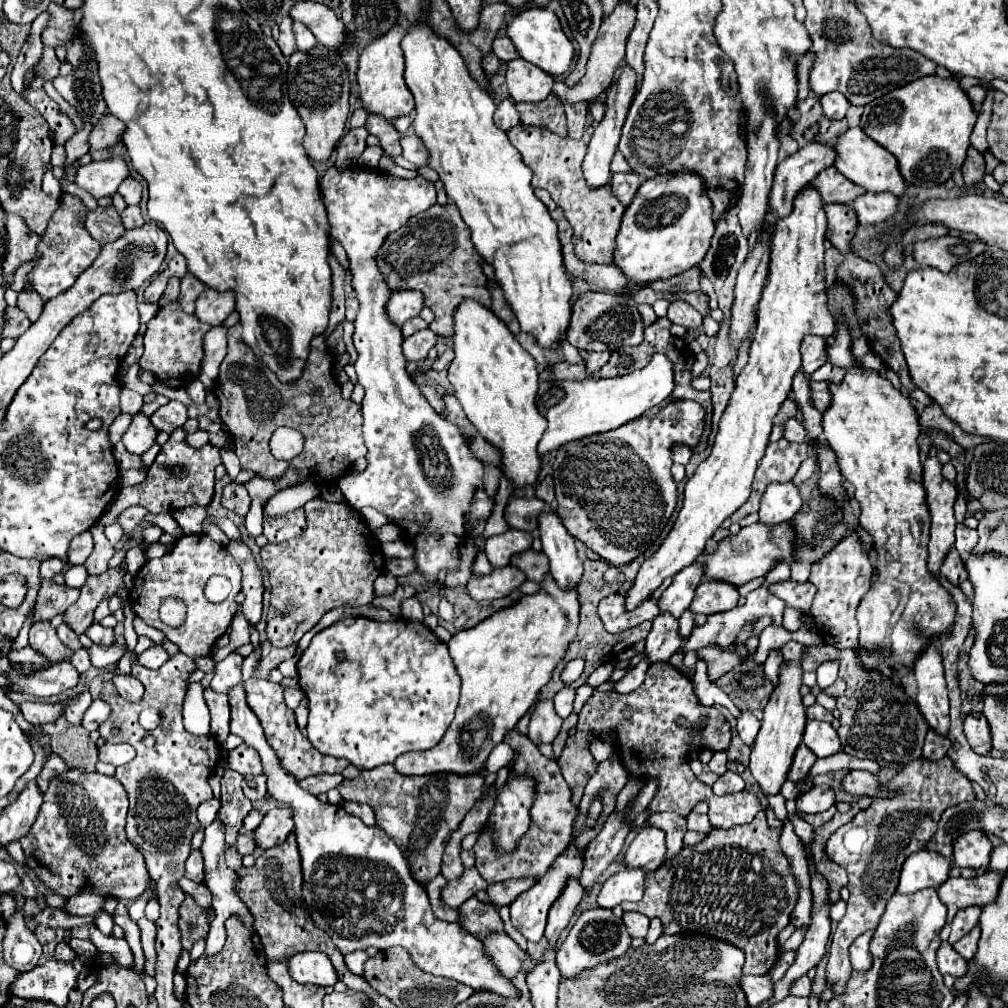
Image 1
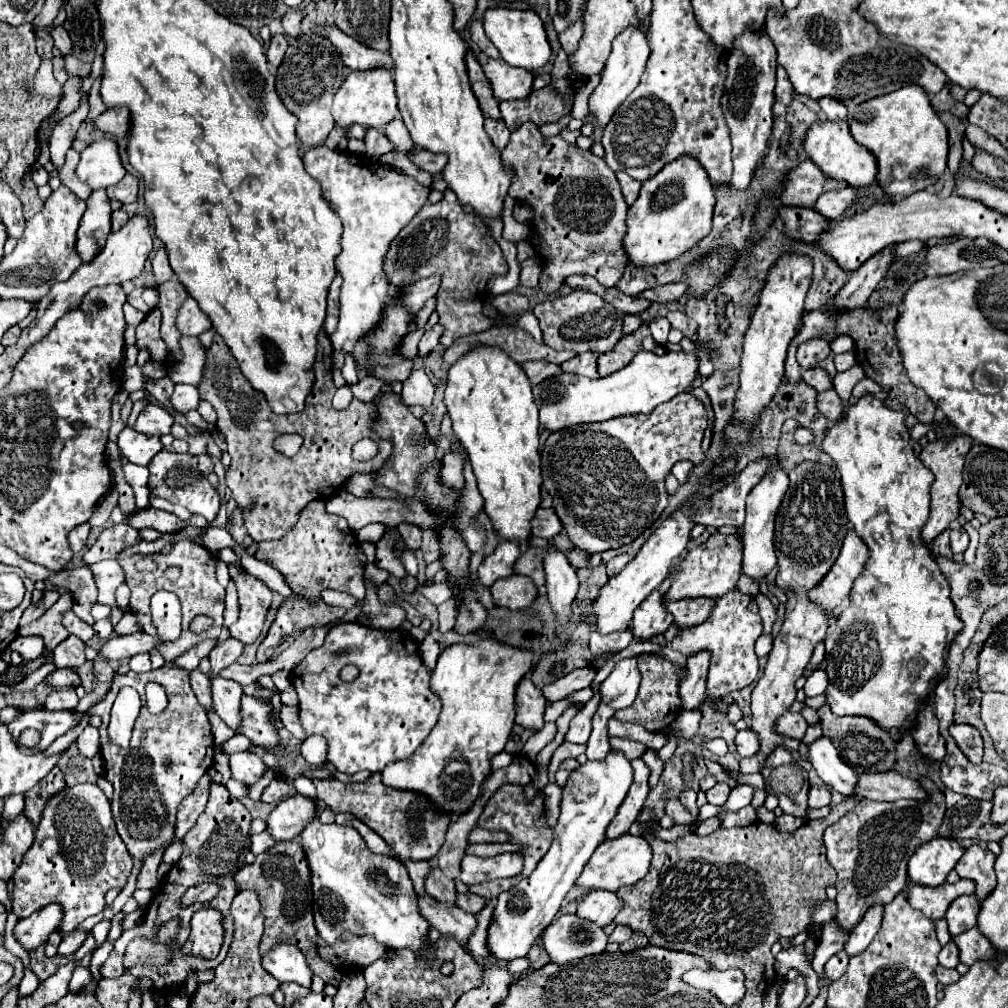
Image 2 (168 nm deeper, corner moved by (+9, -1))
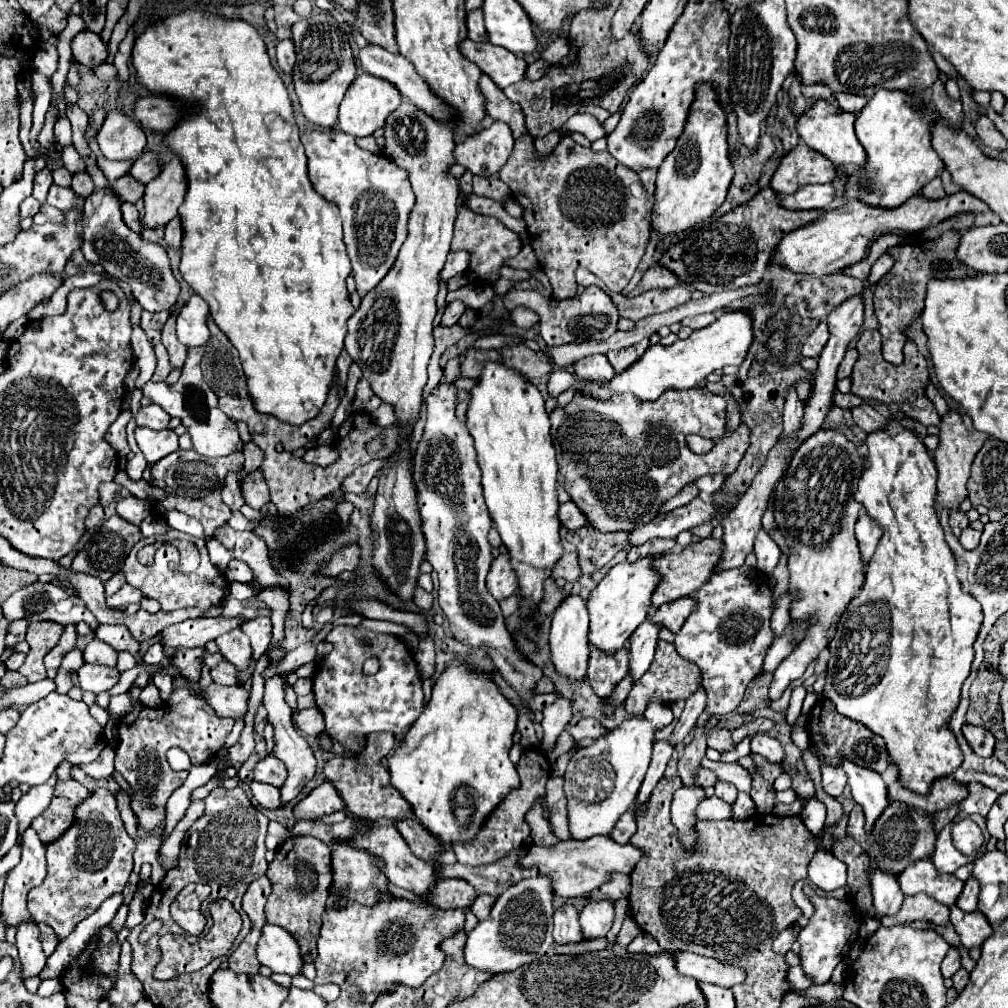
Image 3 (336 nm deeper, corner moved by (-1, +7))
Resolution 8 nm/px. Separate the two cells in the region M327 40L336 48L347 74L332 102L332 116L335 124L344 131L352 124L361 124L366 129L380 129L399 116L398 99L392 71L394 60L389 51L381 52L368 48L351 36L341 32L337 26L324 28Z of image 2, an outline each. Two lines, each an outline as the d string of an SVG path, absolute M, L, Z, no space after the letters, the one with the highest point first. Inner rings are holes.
M335 25L324 28L323 33L336 48L347 72L368 71L377 68L394 70L394 60L389 55L389 51L381 52L374 48L368 48L365 44L361 44L361 42L341 32Z
M377 68L368 71L350 71L332 102L332 116L335 124L344 131L352 124L361 124L366 129L380 129L399 116L398 99L392 71Z

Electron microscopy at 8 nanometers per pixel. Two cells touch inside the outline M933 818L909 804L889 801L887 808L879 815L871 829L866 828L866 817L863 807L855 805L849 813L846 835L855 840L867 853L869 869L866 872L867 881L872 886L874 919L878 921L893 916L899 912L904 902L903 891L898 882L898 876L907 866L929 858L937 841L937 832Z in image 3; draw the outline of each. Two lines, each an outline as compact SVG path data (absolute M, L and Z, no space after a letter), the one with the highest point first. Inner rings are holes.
M889 801L884 812L872 824L871 829L867 830L863 807L855 805L848 816L846 835L861 845L867 853L870 863L866 872L867 881L873 879L875 871L898 877L910 864L929 858L931 852L934 852L938 836L933 823L933 818L922 810L909 806L909 804Z
M875 871L870 886L872 886L874 919L881 921L899 912L904 895L898 877Z

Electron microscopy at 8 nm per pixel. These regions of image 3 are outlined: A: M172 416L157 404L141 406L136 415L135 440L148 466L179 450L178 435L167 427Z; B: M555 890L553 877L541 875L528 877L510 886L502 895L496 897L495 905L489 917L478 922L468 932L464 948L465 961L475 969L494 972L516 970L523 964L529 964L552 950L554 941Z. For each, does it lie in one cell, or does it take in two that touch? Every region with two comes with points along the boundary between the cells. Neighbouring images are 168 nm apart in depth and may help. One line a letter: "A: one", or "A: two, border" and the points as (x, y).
A: two, border (137, 427), (143, 425), (153, 429), (167, 428)
B: one

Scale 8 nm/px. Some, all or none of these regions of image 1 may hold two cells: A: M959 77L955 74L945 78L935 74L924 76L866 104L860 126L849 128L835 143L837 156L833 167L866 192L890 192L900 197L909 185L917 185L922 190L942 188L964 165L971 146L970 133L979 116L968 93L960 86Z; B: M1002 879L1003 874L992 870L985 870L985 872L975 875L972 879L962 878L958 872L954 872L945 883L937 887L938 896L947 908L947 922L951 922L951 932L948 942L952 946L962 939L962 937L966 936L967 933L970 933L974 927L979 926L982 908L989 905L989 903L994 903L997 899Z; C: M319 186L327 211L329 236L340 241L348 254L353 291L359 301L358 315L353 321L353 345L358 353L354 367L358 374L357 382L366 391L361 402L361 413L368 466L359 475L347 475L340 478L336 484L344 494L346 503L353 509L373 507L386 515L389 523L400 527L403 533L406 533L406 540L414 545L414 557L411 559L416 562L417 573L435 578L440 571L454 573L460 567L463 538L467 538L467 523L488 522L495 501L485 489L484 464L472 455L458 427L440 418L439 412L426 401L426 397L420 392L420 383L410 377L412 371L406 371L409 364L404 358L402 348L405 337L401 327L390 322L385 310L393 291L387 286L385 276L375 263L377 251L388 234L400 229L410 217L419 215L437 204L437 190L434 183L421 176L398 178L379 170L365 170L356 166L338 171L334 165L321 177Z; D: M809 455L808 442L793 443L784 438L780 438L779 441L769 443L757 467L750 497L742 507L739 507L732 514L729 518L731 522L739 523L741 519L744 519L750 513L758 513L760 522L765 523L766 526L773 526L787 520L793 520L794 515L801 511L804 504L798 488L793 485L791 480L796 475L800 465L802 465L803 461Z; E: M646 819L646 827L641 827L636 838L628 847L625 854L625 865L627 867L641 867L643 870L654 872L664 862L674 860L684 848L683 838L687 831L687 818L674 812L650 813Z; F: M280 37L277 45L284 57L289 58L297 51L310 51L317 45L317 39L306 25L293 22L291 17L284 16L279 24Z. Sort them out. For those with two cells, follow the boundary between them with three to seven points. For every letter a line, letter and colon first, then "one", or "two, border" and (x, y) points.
A: two, border (858, 126), (876, 142), (881, 144), (897, 160), (898, 170), (909, 184)
B: two, border (981, 908), (975, 905), (966, 906), (951, 921)
C: one
D: two, border (790, 482), (772, 482), (761, 494), (757, 512)
E: two, border (646, 824), (658, 826), (665, 832), (666, 851), (664, 859), (666, 861)
F: two, border (293, 22), (292, 31), (297, 49)

